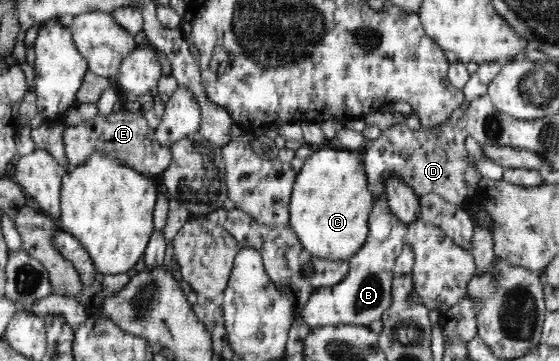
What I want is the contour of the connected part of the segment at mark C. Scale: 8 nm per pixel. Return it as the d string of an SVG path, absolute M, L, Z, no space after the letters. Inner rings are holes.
M316 147L297 172L289 202L289 225L308 253L349 263L366 243L373 204L361 151Z

